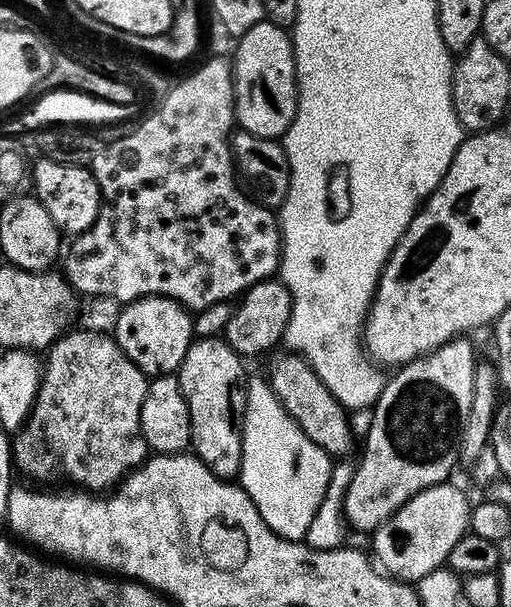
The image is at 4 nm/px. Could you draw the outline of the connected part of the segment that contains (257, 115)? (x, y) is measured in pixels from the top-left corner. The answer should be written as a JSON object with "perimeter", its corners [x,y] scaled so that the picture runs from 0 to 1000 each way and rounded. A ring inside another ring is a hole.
{"perimeter":[[[517,36],[495,43],[479,58],[466,61],[462,72],[468,74],[460,79],[460,92],[456,91],[456,130],[460,133],[460,194],[466,209],[487,221],[528,231],[560,224],[566,208],[577,198],[577,183],[585,178],[585,138],[577,132],[577,76],[564,48]]]}

